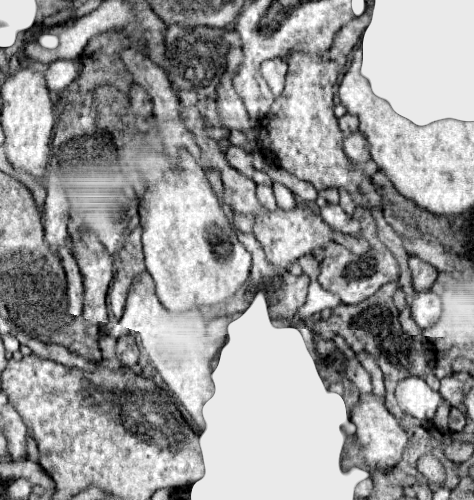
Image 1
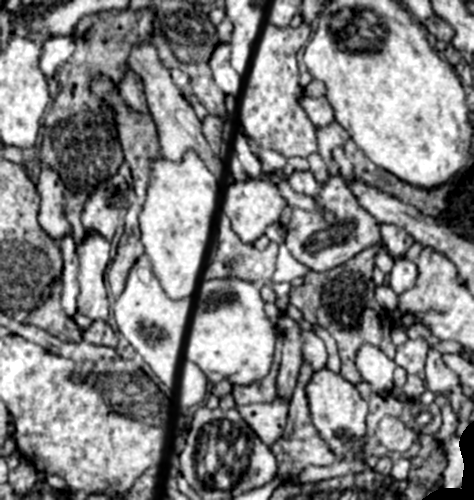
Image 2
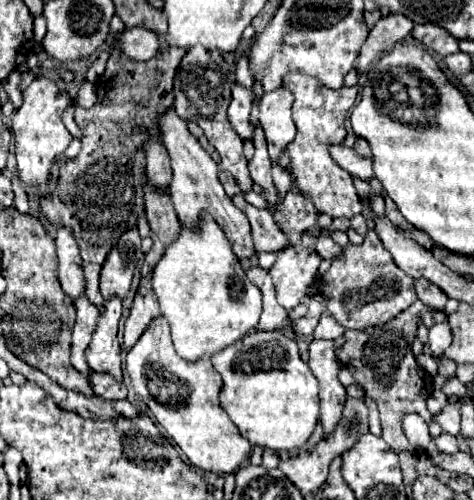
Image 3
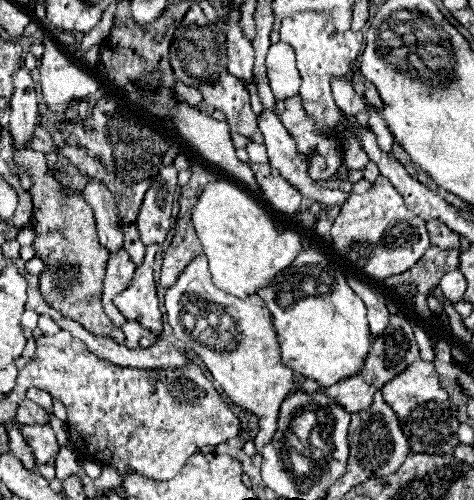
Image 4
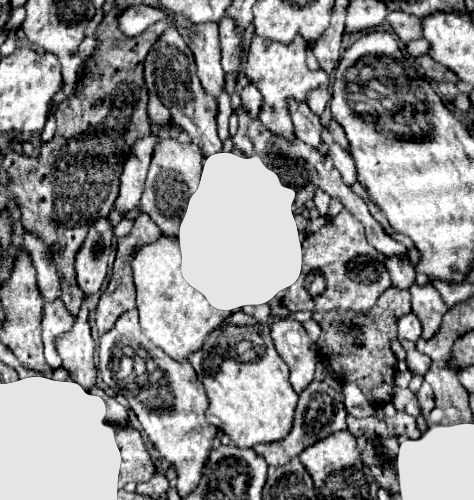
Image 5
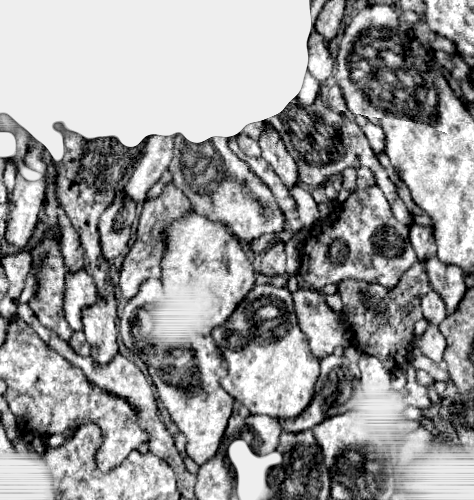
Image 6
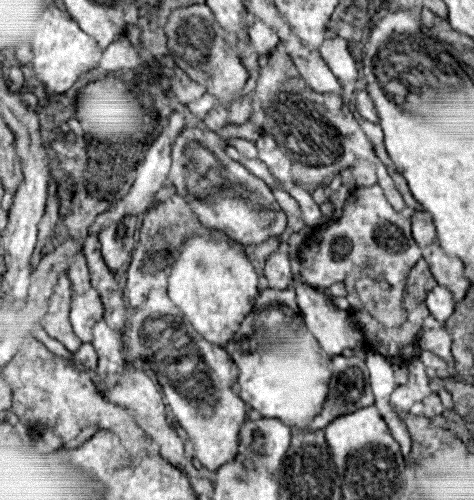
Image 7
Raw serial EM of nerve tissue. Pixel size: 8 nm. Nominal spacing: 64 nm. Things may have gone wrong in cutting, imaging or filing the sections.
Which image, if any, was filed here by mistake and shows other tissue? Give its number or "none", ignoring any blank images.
none

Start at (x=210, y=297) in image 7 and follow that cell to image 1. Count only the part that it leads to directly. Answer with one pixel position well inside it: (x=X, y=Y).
(x=195, y=258)

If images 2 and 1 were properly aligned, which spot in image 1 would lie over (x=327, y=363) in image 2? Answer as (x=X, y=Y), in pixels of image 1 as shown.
(x=374, y=395)

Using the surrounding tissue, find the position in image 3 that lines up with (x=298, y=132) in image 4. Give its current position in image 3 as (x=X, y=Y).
(x=289, y=180)

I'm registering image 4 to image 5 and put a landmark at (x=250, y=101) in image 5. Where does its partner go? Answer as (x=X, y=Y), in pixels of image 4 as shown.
(x=283, y=68)

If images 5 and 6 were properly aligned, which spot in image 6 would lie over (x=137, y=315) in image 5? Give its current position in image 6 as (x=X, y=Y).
(x=158, y=280)

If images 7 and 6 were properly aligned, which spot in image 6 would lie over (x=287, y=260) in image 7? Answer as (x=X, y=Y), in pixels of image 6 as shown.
(x=283, y=258)

